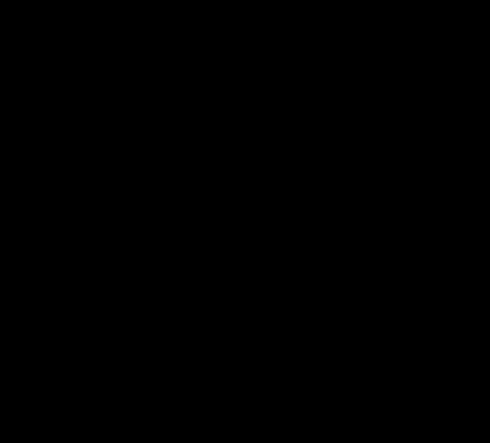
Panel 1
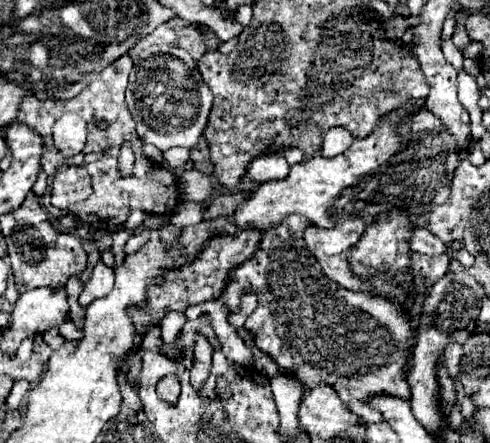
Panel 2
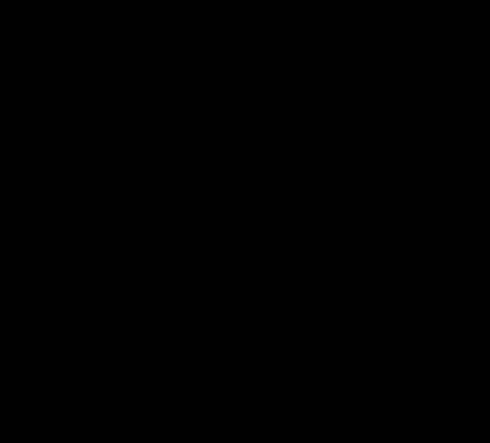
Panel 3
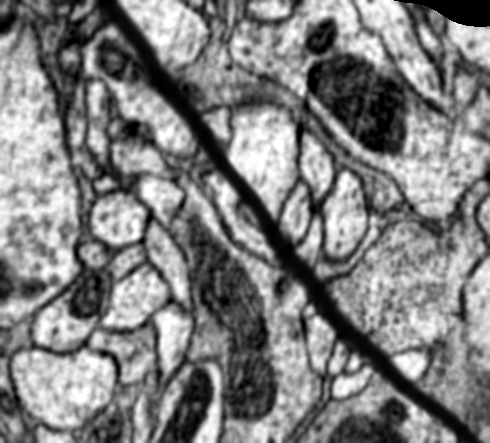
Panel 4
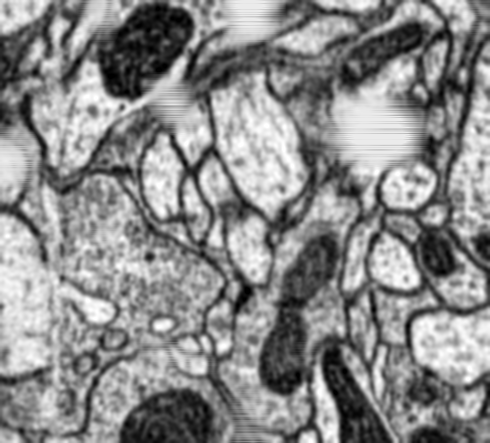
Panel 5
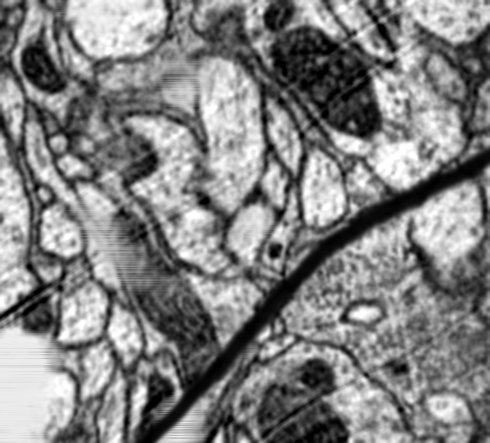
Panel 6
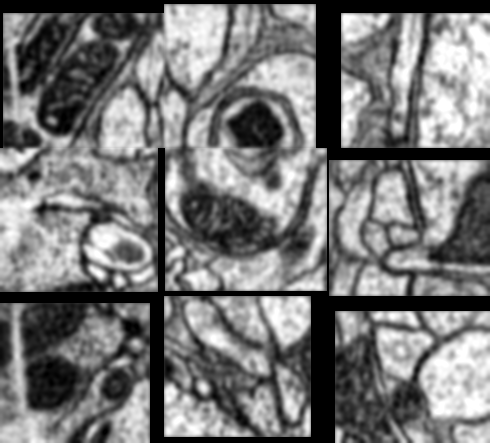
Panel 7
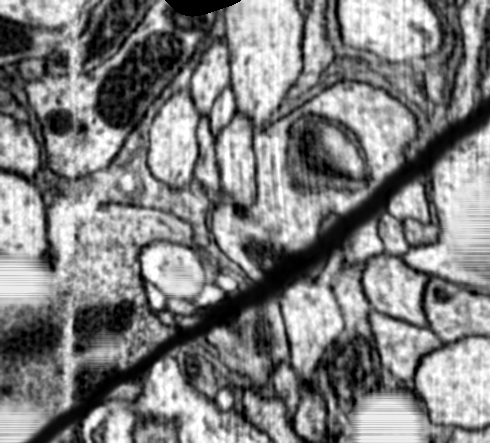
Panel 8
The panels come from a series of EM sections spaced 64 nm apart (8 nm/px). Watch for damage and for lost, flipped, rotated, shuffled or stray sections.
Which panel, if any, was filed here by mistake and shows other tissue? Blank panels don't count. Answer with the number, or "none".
2

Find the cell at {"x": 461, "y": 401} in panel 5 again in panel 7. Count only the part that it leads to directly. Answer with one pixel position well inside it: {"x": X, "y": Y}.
{"x": 472, "y": 435}

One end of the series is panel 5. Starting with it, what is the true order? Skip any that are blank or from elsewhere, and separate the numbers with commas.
5, 4, 6, 8, 7

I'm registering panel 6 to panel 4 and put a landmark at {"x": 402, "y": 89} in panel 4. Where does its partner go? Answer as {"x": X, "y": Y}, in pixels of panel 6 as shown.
{"x": 361, "y": 63}

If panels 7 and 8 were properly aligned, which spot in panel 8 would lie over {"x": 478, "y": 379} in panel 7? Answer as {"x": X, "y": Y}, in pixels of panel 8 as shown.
{"x": 481, "y": 390}

